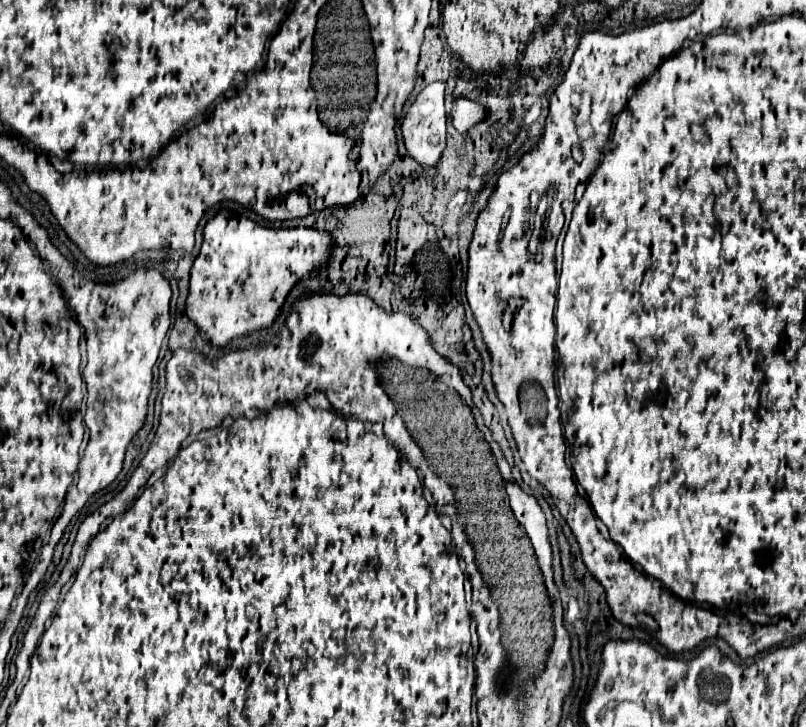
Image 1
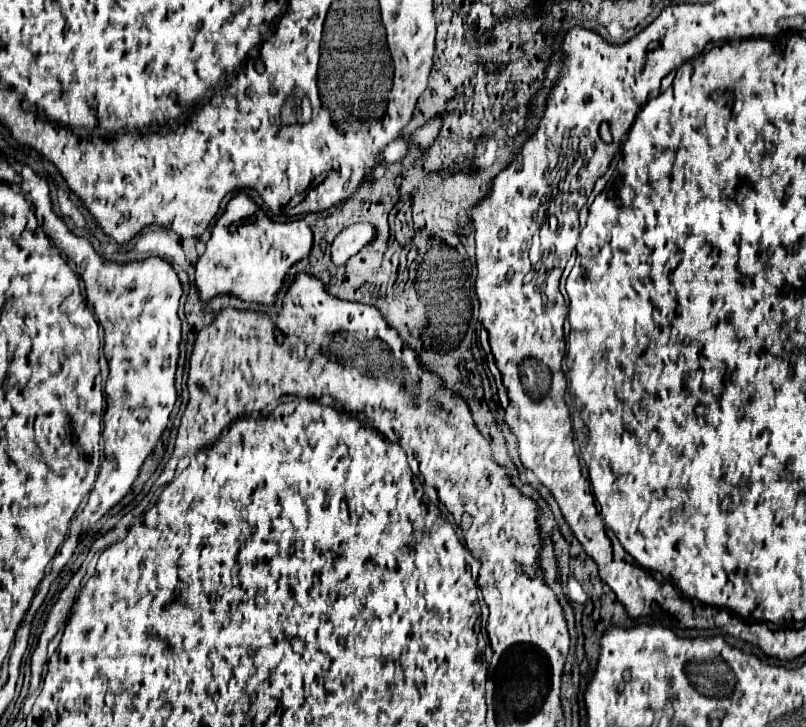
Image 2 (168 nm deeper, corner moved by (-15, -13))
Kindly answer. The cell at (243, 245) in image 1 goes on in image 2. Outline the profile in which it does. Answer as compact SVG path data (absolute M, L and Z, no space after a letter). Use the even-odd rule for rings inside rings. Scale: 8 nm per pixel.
M239 193L217 219L205 253L195 265L195 283L201 301L209 303L217 295L227 295L243 303L273 305L291 267L307 259L311 247L313 233L307 221L273 223L247 195Z

